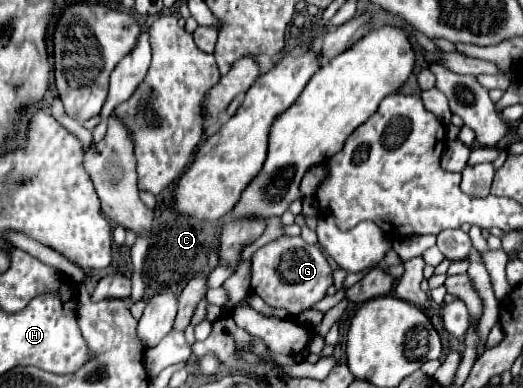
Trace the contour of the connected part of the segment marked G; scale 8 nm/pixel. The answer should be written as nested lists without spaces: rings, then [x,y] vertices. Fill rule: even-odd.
[[[282,236],[258,248],[252,256],[252,290],[272,308],[282,308],[290,314],[310,310],[326,296],[332,284],[332,268],[320,246],[310,246],[302,236]]]

